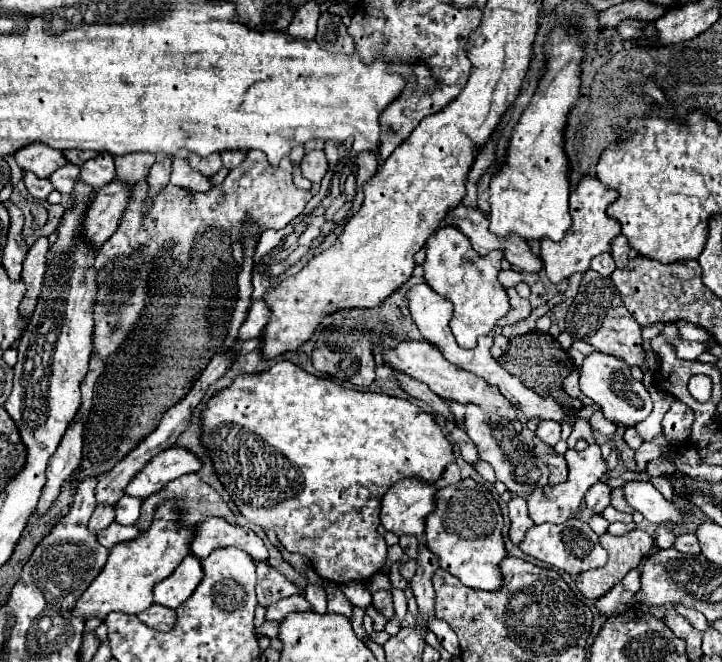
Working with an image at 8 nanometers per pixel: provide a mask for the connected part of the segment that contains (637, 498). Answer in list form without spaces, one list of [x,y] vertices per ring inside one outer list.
[[[629,482],[623,486],[625,500],[631,508],[641,512],[649,522],[661,526],[671,524],[679,526],[683,524],[683,512],[663,498],[659,490],[653,488],[653,484],[641,484],[641,482]]]

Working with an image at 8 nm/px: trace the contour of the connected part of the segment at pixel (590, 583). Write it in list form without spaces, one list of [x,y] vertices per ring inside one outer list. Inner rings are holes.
[[[635,528],[625,536],[613,536],[607,532],[599,542],[609,552],[607,564],[599,570],[587,570],[575,580],[577,590],[591,600],[605,596],[629,570],[637,568],[643,556],[653,548],[653,538],[641,528]]]

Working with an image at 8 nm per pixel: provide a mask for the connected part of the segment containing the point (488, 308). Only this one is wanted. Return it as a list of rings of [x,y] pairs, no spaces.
[[[453,226],[439,228],[425,242],[425,262],[423,262],[423,278],[425,282],[441,296],[449,298],[455,304],[455,314],[449,322],[449,328],[461,348],[473,348],[477,336],[489,334],[499,318],[503,318],[509,310],[509,300],[505,288],[499,284],[497,276],[501,272],[501,250],[493,250],[493,254],[479,256],[469,238]]]

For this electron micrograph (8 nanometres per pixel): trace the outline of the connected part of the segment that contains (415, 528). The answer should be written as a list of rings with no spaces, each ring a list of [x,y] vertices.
[[[405,478],[389,488],[381,502],[381,526],[397,536],[413,534],[419,536],[425,530],[425,516],[433,512],[433,494],[437,488],[433,484],[415,482],[415,478]]]

